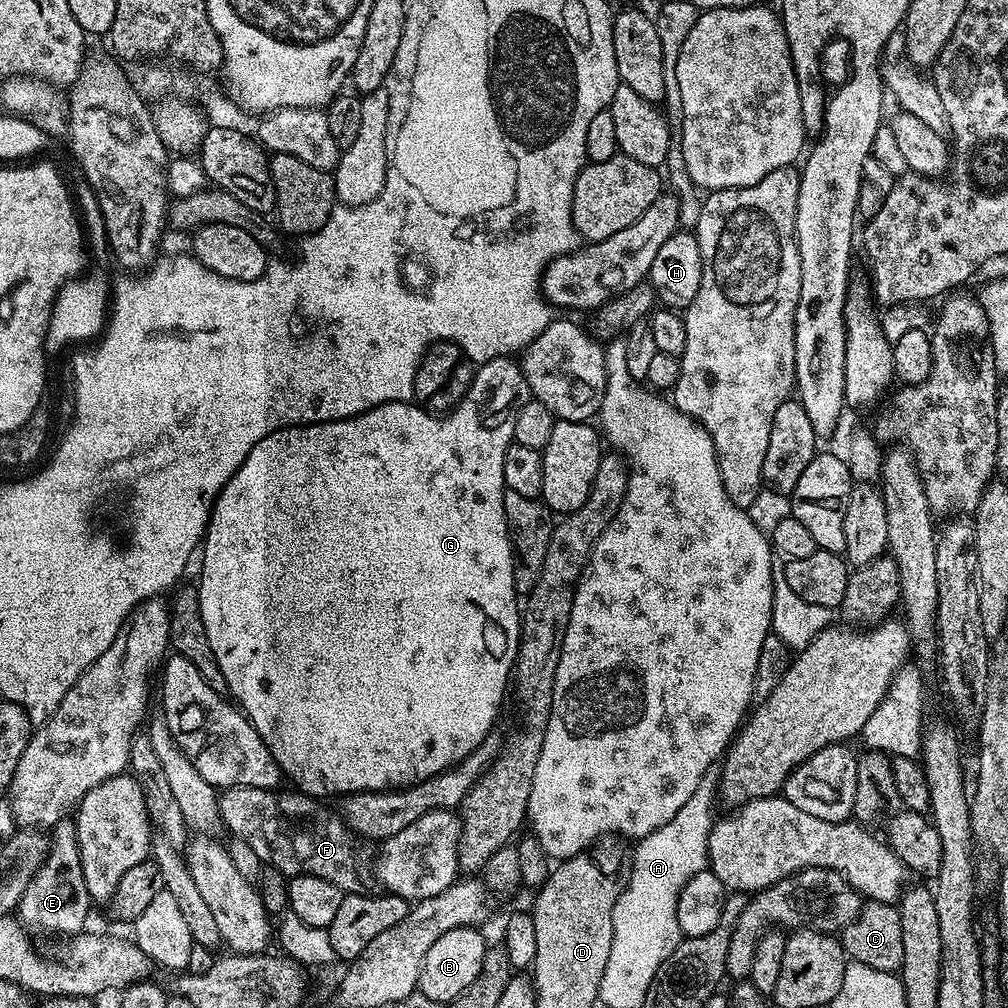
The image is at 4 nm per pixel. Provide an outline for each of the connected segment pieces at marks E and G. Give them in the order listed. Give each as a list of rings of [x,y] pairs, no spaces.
[[[65,818],[50,829],[48,856],[34,878],[30,878],[26,894],[22,894],[18,919],[25,929],[33,933],[57,932],[63,938],[71,938],[85,931],[84,923],[92,907],[94,901],[86,890],[86,878],[82,878],[82,858],[78,850],[76,826],[71,819]]]
[[[499,356],[487,360],[475,369],[470,390],[460,400],[460,403],[447,414],[437,414],[421,408],[415,402],[390,402],[380,404],[369,412],[351,416],[345,420],[328,420],[324,424],[297,424],[294,428],[279,428],[274,434],[262,438],[250,454],[246,454],[246,462],[238,466],[238,470],[226,482],[226,486],[212,501],[212,511],[208,513],[208,526],[204,530],[202,553],[204,561],[200,564],[200,605],[202,606],[202,622],[206,626],[206,638],[210,642],[210,650],[218,662],[228,687],[227,695],[238,705],[241,712],[258,730],[262,742],[267,746],[268,753],[280,767],[281,773],[293,780],[295,787],[301,793],[312,798],[320,796],[339,797],[350,792],[386,792],[394,788],[408,788],[411,784],[426,782],[426,778],[434,778],[438,773],[452,768],[458,762],[465,760],[473,750],[482,743],[493,731],[496,719],[500,716],[500,707],[504,704],[504,691],[509,691],[510,677],[516,666],[516,652],[520,649],[520,621],[522,608],[516,599],[518,593],[514,586],[514,562],[512,561],[512,539],[508,537],[506,514],[504,513],[504,471],[502,462],[506,458],[506,450],[514,442],[514,422],[518,410],[533,399],[528,379],[524,376],[519,363],[512,356]]]

